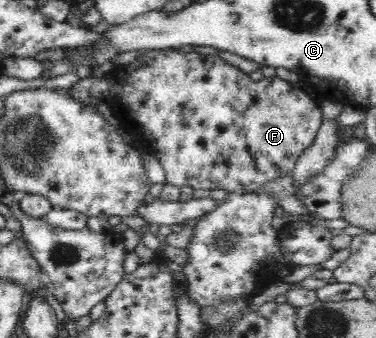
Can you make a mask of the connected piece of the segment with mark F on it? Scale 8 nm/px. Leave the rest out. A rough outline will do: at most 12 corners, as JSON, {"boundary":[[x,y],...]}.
{"boundary":[[145,51],[69,93],[179,188],[259,192],[322,124],[218,55]]}

